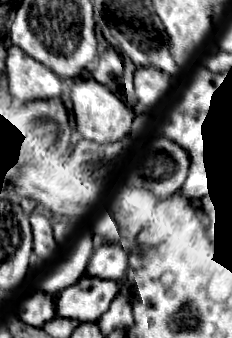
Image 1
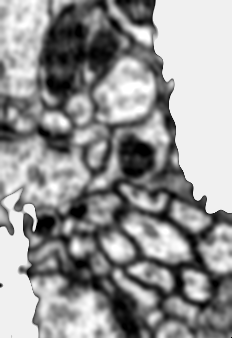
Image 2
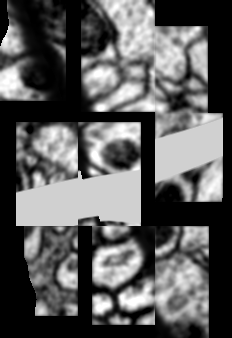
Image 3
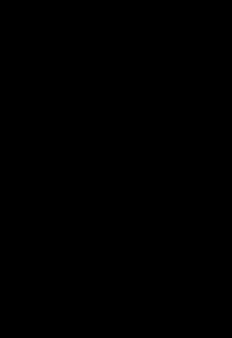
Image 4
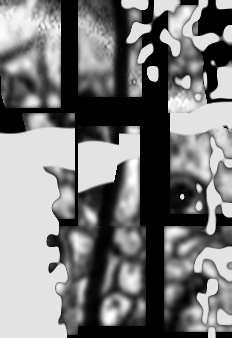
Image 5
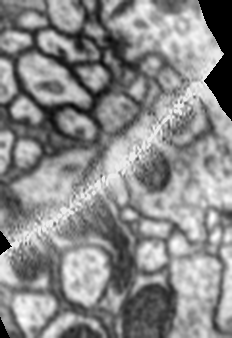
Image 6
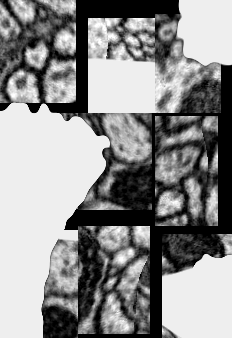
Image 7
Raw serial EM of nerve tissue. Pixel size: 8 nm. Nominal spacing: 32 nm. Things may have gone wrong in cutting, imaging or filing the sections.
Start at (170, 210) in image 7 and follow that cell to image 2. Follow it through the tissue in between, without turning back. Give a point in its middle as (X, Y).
(118, 248)

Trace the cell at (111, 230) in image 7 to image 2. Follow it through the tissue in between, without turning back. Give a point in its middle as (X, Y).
(80, 110)

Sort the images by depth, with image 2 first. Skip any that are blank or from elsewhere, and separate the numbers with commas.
2, 5, 1, 3, 6, 7

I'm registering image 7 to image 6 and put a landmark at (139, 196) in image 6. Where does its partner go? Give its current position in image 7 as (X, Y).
(130, 286)

